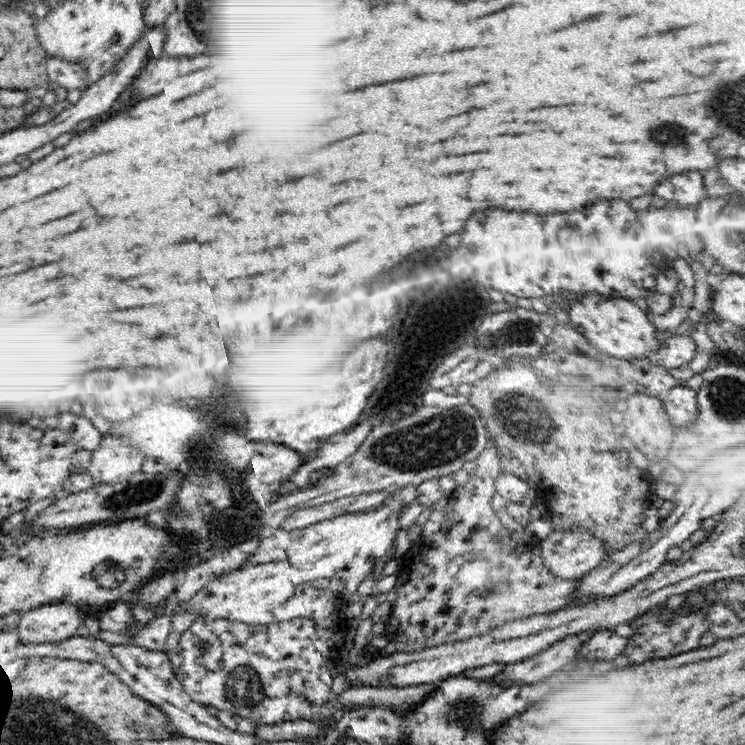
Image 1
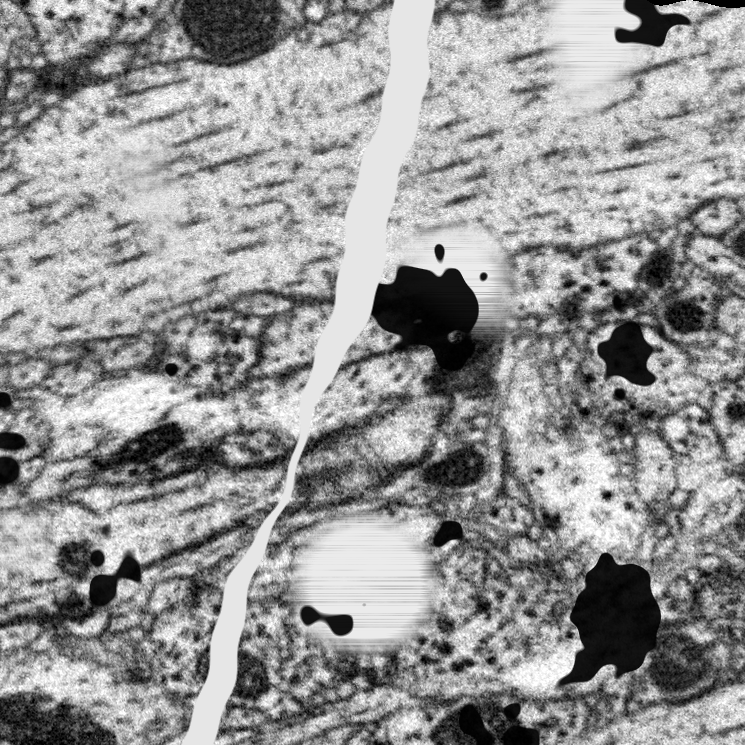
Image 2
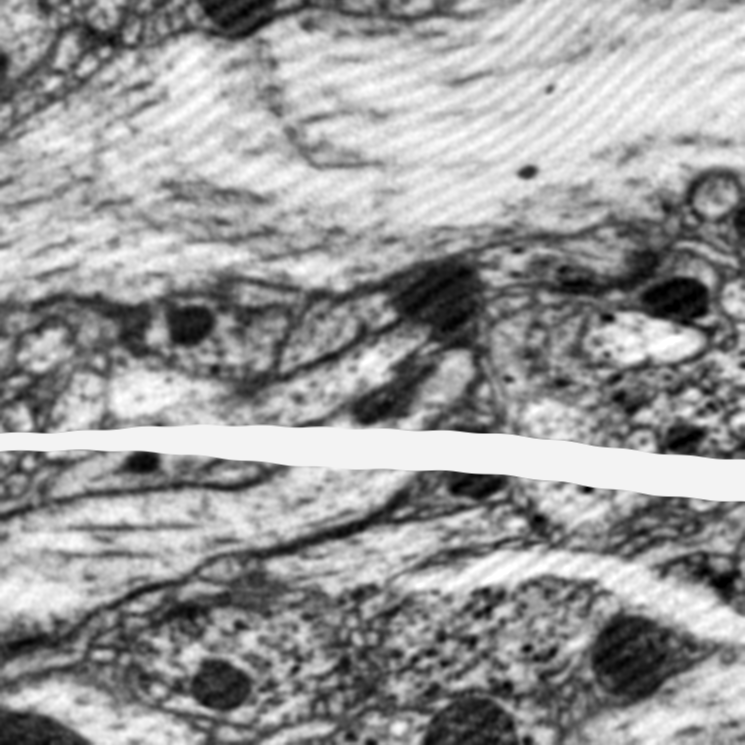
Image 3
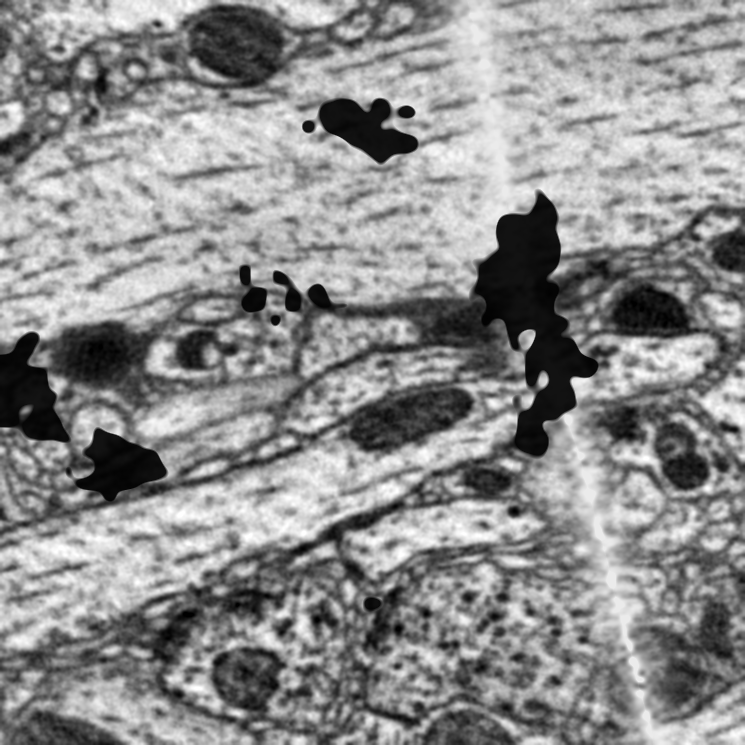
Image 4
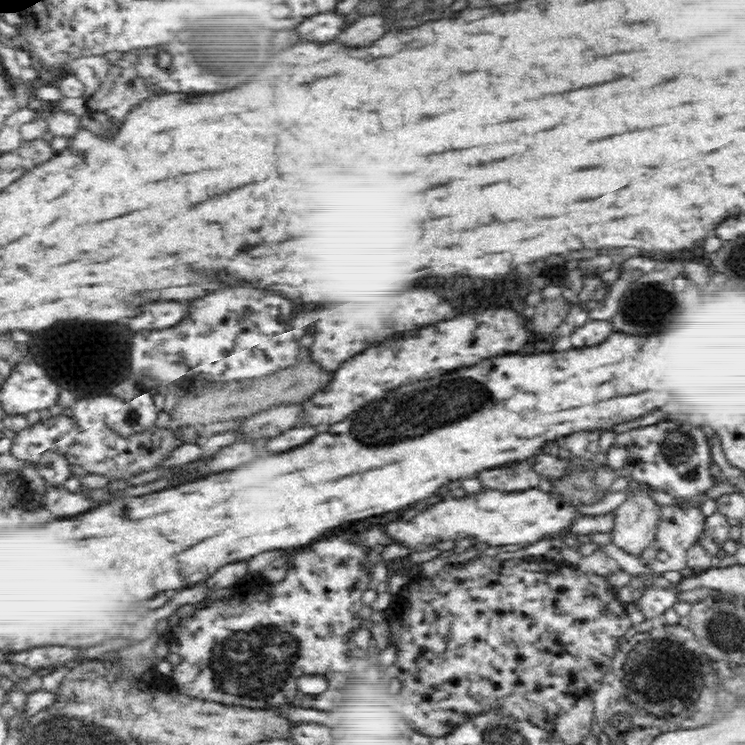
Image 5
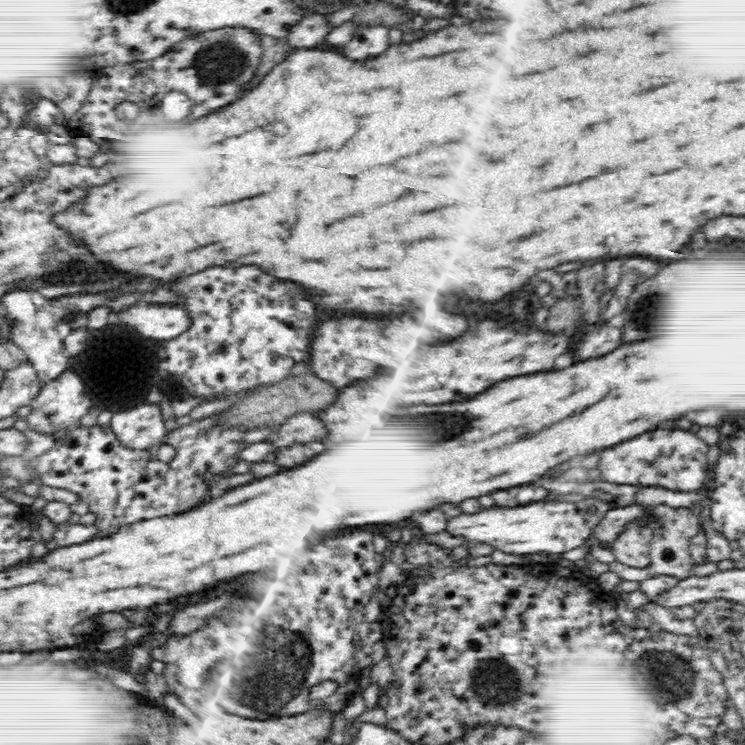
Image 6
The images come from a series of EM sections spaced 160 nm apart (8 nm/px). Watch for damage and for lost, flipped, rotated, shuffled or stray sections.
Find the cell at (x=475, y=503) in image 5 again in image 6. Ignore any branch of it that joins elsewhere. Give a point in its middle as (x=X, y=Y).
(x=547, y=527)

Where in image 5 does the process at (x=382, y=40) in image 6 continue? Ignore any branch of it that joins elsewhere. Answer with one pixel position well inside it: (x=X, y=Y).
(x=365, y=30)

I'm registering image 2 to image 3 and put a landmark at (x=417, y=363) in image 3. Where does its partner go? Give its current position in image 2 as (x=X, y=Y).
(x=428, y=385)

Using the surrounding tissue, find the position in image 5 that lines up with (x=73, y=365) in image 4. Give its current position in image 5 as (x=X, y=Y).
(x=68, y=364)

